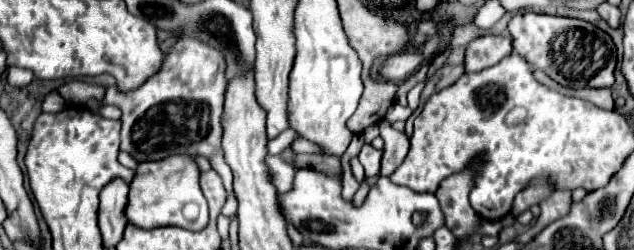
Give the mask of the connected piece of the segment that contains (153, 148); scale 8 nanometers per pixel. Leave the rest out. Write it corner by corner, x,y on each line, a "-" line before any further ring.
181,36
165,56
163,68
153,74
153,78
147,78
131,92
121,92
117,86
109,86
102,102
91,100
87,102
87,108
91,112
97,112
103,104
117,104
121,108
121,150
131,154
135,160
161,160
173,154
199,154
209,158
227,190
227,202
221,214
233,217
237,215
238,202
231,188
231,170
221,152
223,130
219,122
223,114
225,88
225,60
221,60
221,52
213,52
207,44
185,40
185,36

